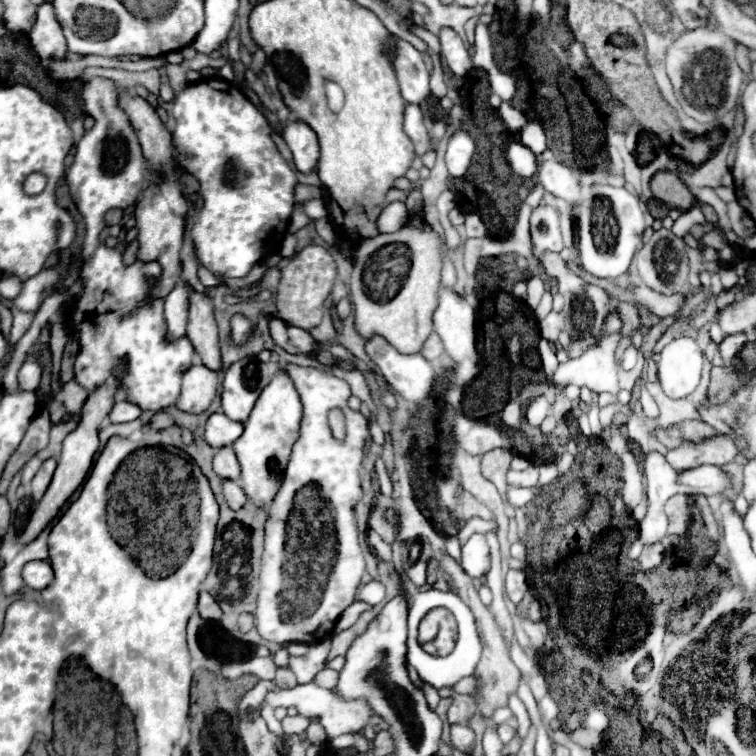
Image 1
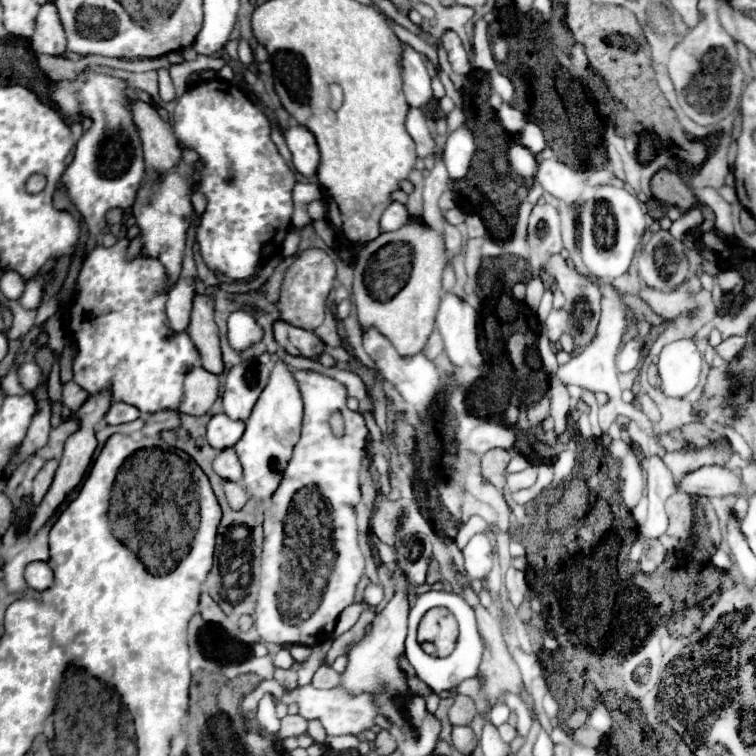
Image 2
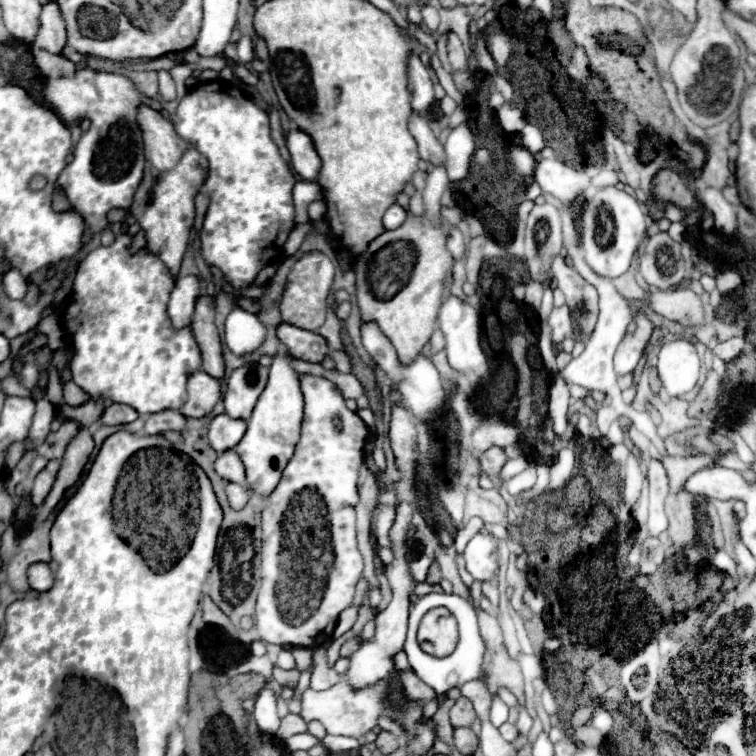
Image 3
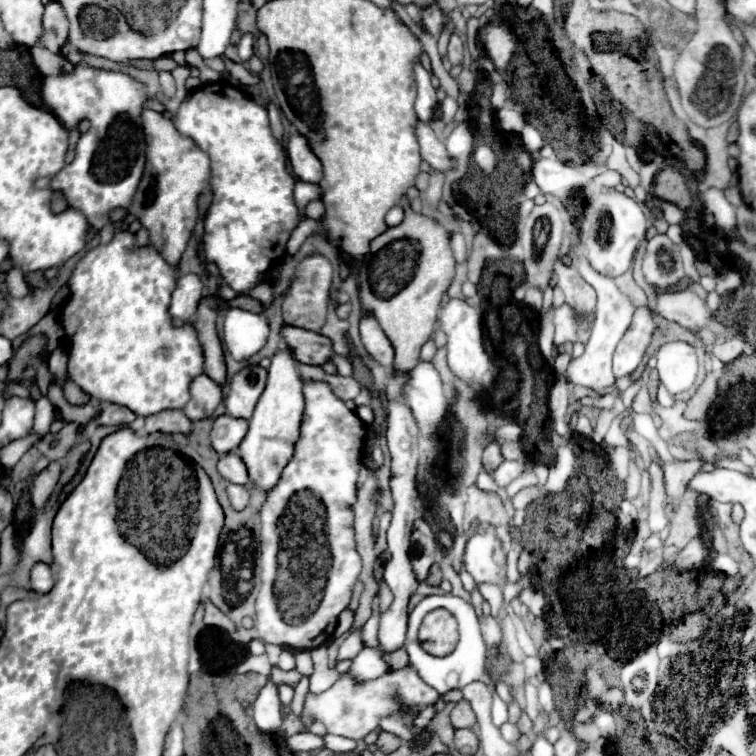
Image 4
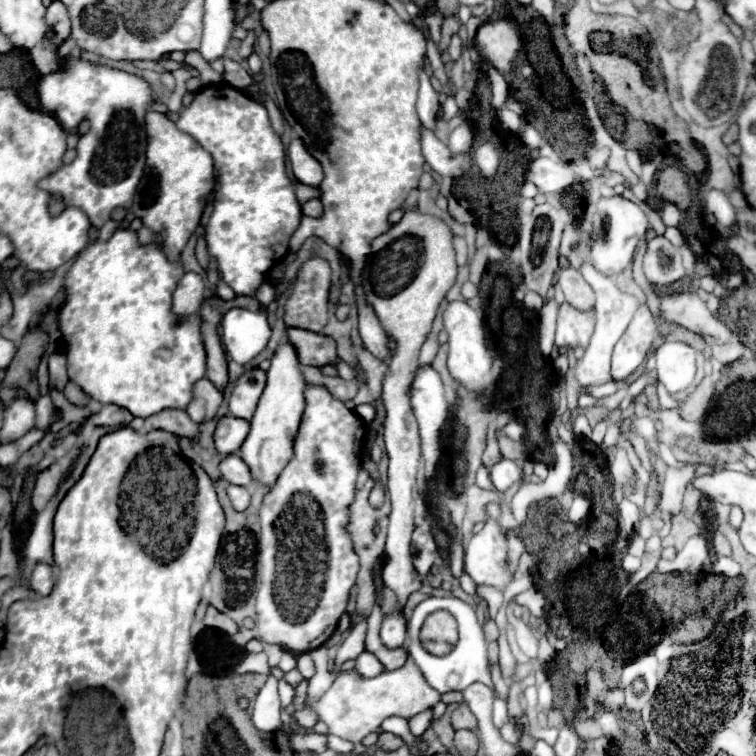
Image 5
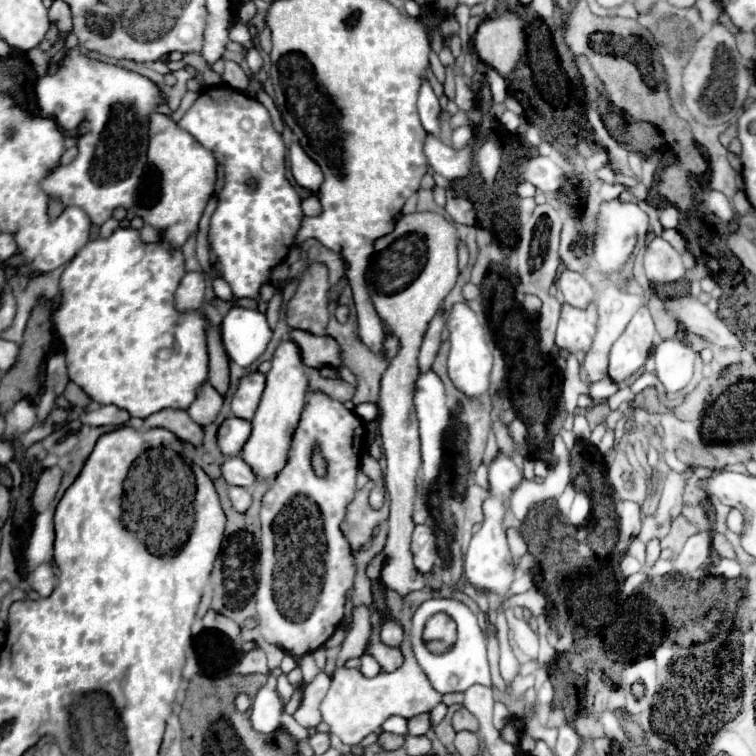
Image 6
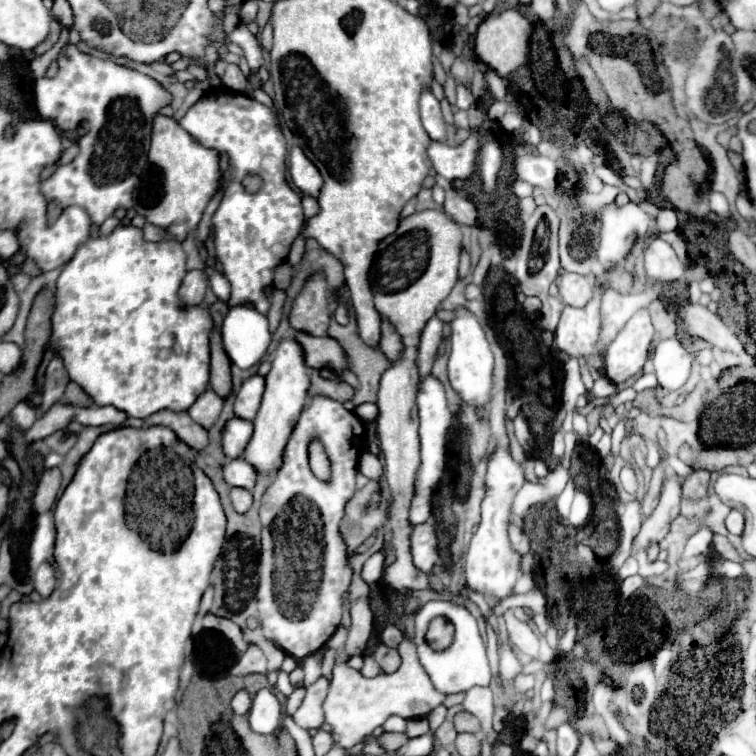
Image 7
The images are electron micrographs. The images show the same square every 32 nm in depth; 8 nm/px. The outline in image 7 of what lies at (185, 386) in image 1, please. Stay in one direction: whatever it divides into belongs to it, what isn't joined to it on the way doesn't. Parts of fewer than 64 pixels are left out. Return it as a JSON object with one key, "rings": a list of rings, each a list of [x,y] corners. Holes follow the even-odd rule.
{"rings":[[[206,388],[198,396],[198,400],[192,404],[192,408],[188,410],[188,414],[200,426],[210,428],[218,420],[220,410],[222,410],[222,398],[216,396],[216,392],[212,392],[212,388]]]}

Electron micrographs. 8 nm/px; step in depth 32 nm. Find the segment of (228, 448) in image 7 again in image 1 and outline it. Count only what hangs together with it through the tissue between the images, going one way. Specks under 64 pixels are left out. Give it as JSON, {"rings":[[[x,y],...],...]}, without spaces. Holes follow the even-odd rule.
{"rings":[[[222,412],[210,414],[204,426],[204,438],[212,448],[222,448],[228,444],[234,444],[234,440],[244,432],[244,426],[240,422],[228,420]]]}

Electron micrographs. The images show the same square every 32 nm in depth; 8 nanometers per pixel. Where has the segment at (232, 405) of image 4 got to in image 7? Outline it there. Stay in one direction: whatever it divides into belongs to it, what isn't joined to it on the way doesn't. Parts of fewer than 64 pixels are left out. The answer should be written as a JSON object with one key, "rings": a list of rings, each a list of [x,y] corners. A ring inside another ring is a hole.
{"rings":[[[260,374],[246,378],[234,400],[234,414],[244,420],[254,420],[260,408],[262,394],[264,394],[264,378]]]}

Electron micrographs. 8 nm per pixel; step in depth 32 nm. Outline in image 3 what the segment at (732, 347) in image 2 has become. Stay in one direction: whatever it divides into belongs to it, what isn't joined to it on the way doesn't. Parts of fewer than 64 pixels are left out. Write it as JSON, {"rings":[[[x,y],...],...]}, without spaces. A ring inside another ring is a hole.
{"rings":[[[730,338],[730,340],[726,340],[726,342],[720,342],[714,350],[718,352],[718,356],[720,356],[722,360],[732,360],[732,358],[736,358],[744,348],[746,348],[746,338]]]}

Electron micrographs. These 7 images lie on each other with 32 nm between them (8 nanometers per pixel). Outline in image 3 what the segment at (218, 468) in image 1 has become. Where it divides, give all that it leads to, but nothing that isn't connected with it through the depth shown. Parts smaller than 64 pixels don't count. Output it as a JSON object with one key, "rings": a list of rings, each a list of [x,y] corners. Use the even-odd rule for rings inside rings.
{"rings":[[[228,450],[228,452],[218,454],[214,468],[216,468],[216,472],[218,472],[224,480],[228,480],[228,482],[244,484],[244,480],[246,480],[244,464],[240,462],[240,458],[238,458],[238,454],[236,454],[234,450]]]}

